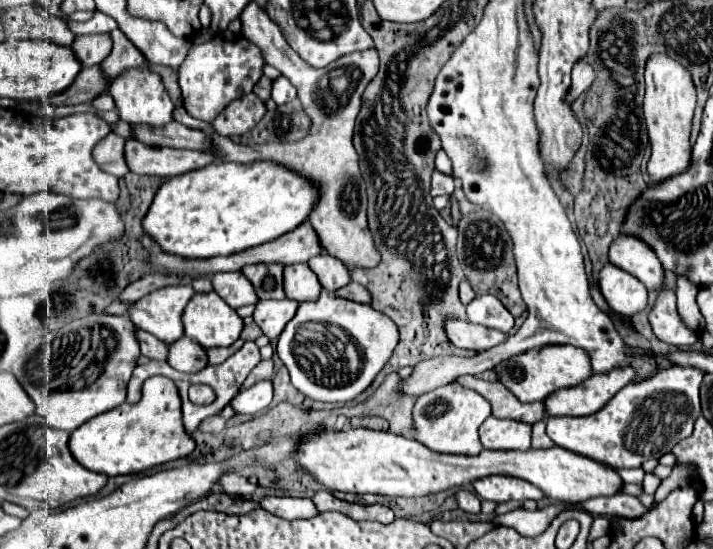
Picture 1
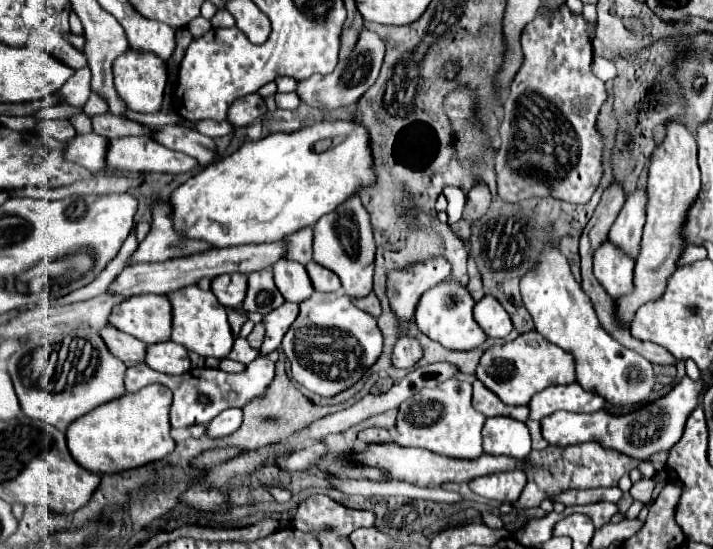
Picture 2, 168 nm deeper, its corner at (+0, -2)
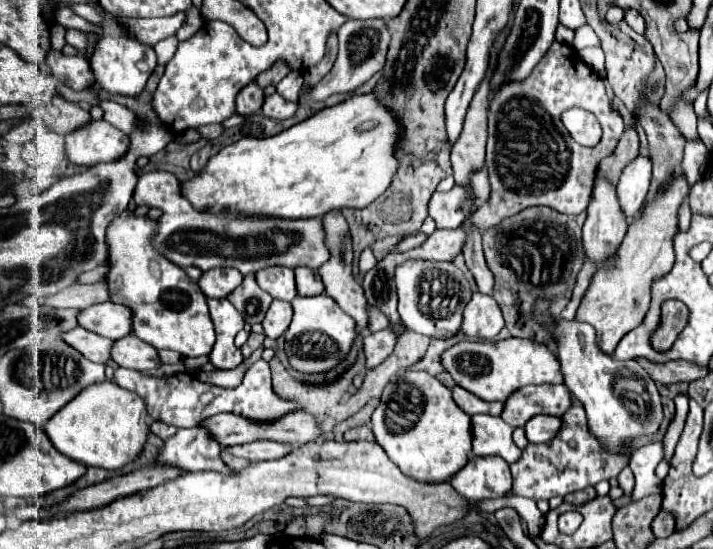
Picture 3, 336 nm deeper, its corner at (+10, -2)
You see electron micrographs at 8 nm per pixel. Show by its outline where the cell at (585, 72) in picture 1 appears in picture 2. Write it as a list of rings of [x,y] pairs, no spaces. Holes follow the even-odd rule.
[[[595,57],[593,59],[593,73],[601,79],[601,81],[613,81],[617,77],[617,69],[615,65],[609,61],[609,59],[603,59],[603,57]]]

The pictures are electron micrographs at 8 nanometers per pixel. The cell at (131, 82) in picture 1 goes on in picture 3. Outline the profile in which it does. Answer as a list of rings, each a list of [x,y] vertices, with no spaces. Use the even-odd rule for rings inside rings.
[[[105,35],[95,47],[95,53],[89,65],[93,69],[95,81],[105,91],[115,93],[115,95],[125,95],[125,97],[137,97],[145,89],[145,83],[151,77],[153,69],[157,67],[157,61],[155,61],[155,51],[151,45],[145,45],[135,39],[127,39],[127,37]]]

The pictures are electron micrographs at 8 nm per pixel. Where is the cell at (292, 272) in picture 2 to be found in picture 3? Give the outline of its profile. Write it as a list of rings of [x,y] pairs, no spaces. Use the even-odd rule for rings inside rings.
[[[269,267],[261,269],[257,275],[257,283],[263,291],[267,291],[273,299],[291,301],[297,295],[295,275],[289,267]]]

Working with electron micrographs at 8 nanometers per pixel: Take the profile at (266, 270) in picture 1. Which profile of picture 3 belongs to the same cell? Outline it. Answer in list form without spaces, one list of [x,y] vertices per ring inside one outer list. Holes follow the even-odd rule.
[[[245,275],[243,277],[243,283],[227,297],[233,307],[245,317],[245,321],[249,325],[253,323],[261,323],[273,297],[269,293],[265,293],[257,281],[255,281],[255,275]]]

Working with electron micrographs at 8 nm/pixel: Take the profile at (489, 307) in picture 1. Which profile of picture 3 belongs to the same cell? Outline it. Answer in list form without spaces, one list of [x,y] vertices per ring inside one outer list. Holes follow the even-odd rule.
[[[473,293],[465,307],[465,319],[461,331],[477,339],[493,339],[503,329],[503,315],[491,295]]]

